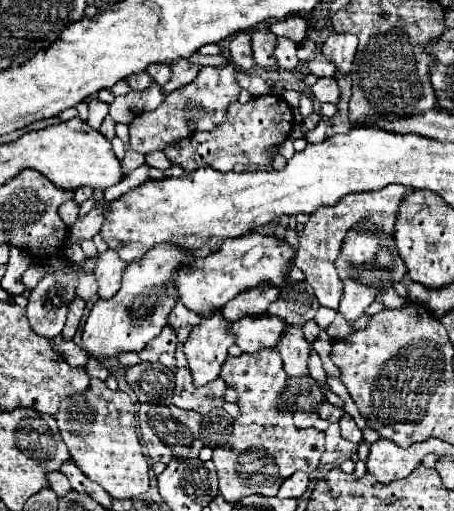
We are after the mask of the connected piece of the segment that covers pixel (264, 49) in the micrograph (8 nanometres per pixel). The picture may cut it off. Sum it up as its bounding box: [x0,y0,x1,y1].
[251,28,277,68]

